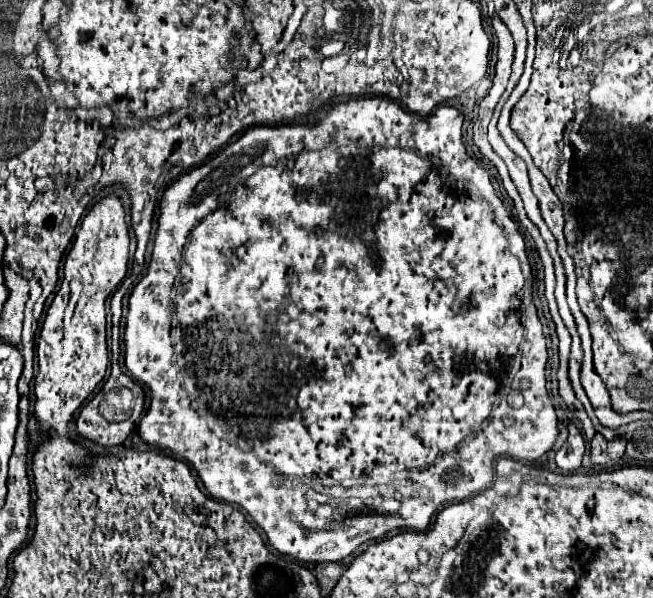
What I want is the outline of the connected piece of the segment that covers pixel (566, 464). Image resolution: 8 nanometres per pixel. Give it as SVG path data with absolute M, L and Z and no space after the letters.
M570 425L568 427L570 437L564 443L564 447L556 453L556 465L564 471L564 473L572 473L578 471L582 465L582 455L584 455L584 437L580 435L580 431Z

